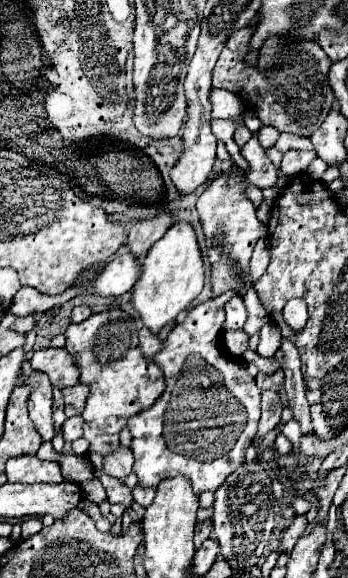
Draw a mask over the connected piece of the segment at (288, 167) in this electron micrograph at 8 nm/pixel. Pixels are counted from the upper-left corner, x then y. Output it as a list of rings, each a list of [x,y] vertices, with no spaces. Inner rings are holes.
[[[288,150],[282,158],[280,170],[284,176],[296,176],[304,172],[314,158],[316,158],[314,150]]]

